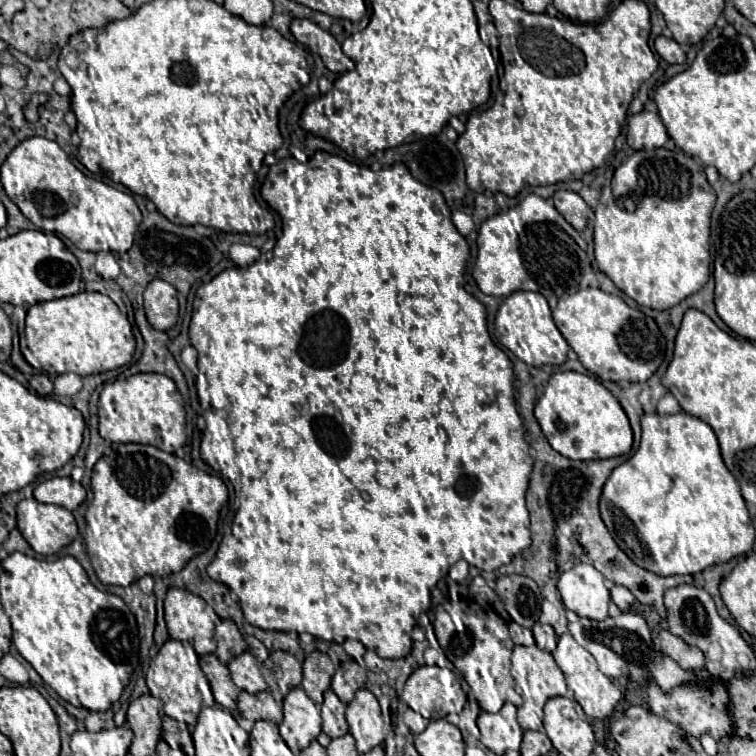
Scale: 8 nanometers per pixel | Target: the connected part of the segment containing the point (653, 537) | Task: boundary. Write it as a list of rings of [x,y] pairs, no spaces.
[[[685,411],[681,413],[675,413],[675,415],[659,415],[659,413],[645,413],[641,417],[641,443],[639,443],[639,449],[619,467],[613,469],[613,473],[609,475],[605,487],[603,487],[603,495],[601,495],[601,517],[607,525],[607,529],[611,531],[613,539],[617,541],[617,545],[643,569],[647,571],[653,571],[657,575],[685,575],[685,573],[699,573],[703,571],[705,567],[709,565],[717,565],[717,563],[725,563],[733,557],[739,557],[739,555],[745,555],[747,551],[753,549],[753,541],[755,541],[755,529],[751,525],[751,519],[749,519],[749,511],[745,507],[745,501],[741,497],[741,491],[739,491],[739,483],[735,481],[735,477],[729,473],[729,469],[725,467],[723,459],[721,459],[721,453],[719,453],[719,443],[717,443],[717,437],[713,433],[713,429],[693,417],[693,415],[687,415]]]

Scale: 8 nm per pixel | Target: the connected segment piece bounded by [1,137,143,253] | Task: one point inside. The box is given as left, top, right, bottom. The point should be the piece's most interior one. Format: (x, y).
(38, 176)

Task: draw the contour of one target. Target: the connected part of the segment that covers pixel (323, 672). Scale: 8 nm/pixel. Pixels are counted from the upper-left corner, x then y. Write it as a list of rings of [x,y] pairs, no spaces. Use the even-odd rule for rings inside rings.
[[[315,649],[303,661],[301,687],[317,707],[321,707],[321,703],[323,703],[323,691],[329,689],[333,673],[335,673],[335,665],[331,663],[327,653],[321,653]]]

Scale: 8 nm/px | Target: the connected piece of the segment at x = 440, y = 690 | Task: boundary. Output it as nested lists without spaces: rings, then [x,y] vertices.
[[[423,665],[407,679],[401,701],[433,721],[449,713],[461,713],[467,695],[453,671]]]

